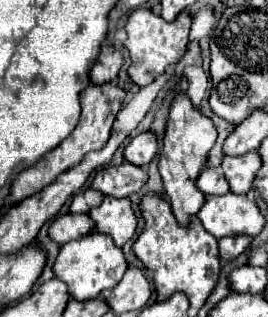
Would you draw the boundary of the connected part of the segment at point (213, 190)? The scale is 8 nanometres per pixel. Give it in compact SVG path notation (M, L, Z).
M203 169L197 177L197 189L205 197L225 195L225 193L229 193L229 183L225 181L221 169Z

